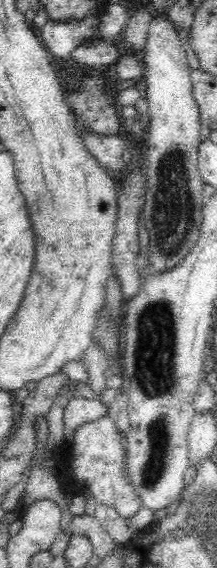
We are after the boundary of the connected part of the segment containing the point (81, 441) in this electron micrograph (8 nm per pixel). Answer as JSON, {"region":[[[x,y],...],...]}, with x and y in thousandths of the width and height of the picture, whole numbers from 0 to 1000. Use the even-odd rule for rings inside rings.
{"region":[[[488,727],[447,741],[396,741],[350,752],[332,773],[295,775],[267,789],[295,790],[276,808],[249,808],[295,838],[281,854],[295,857],[300,873],[387,873],[396,882],[429,877],[461,889],[525,894],[571,914],[608,914],[650,894],[654,877],[576,833],[581,794],[558,764],[535,745]]]}

